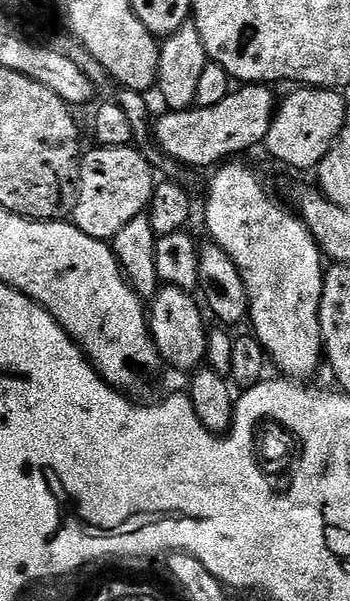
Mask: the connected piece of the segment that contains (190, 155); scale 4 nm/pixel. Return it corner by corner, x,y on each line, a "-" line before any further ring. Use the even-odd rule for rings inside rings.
260,83
241,85
230,90
219,105
198,107
187,111
166,110
165,115
156,116
152,124
152,138
161,146
162,151
179,163
189,167
216,168
218,165
232,160
240,151
249,151
253,146
264,144
269,124
275,114
275,99
268,86

